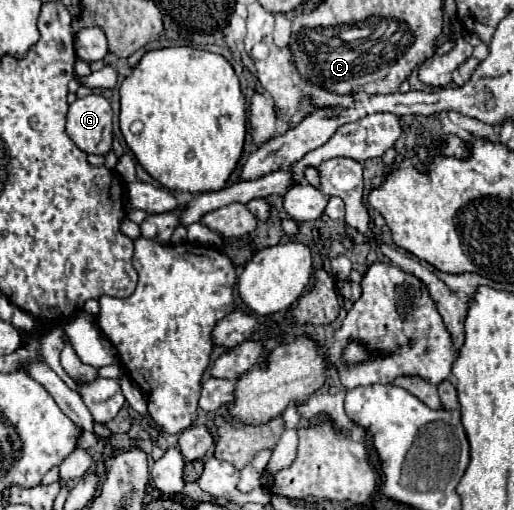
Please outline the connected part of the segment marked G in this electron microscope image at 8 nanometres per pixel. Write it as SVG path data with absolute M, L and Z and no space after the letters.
M95 94L75 100L67 114L67 134L83 152L105 156L113 142L109 102Z

